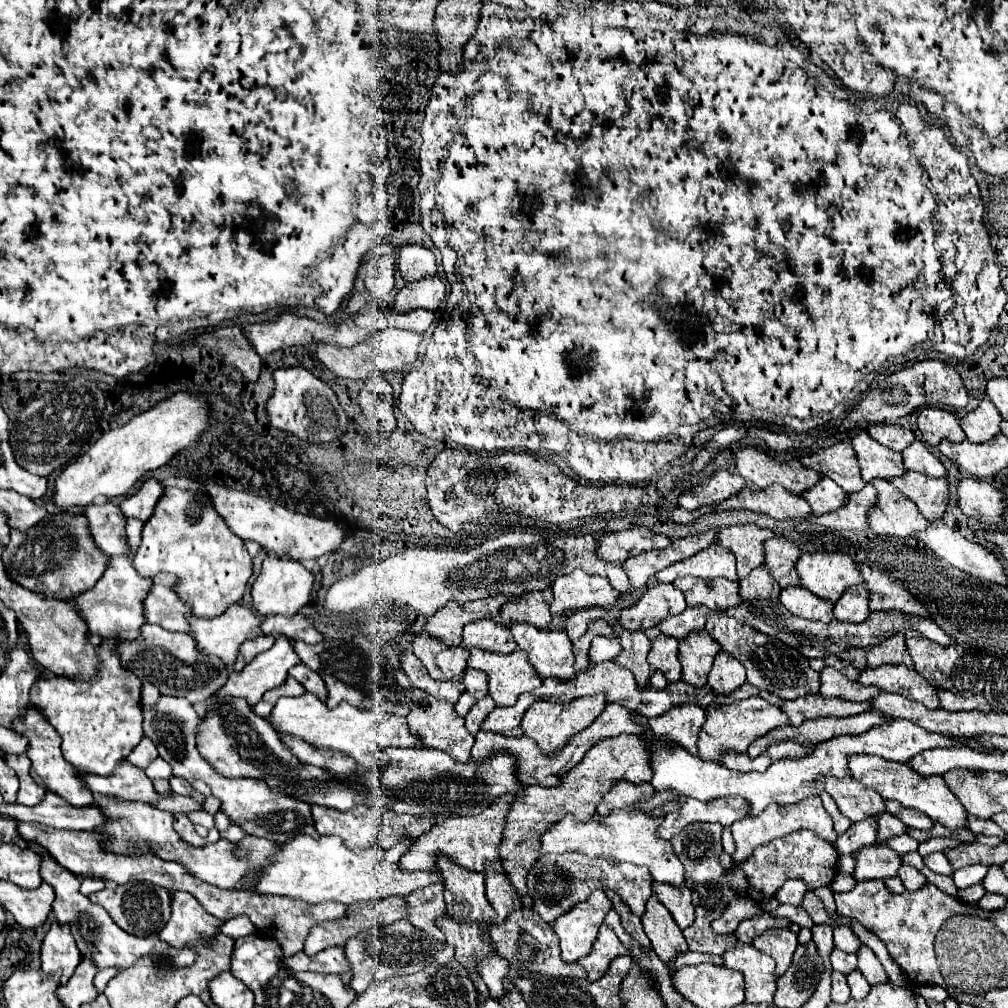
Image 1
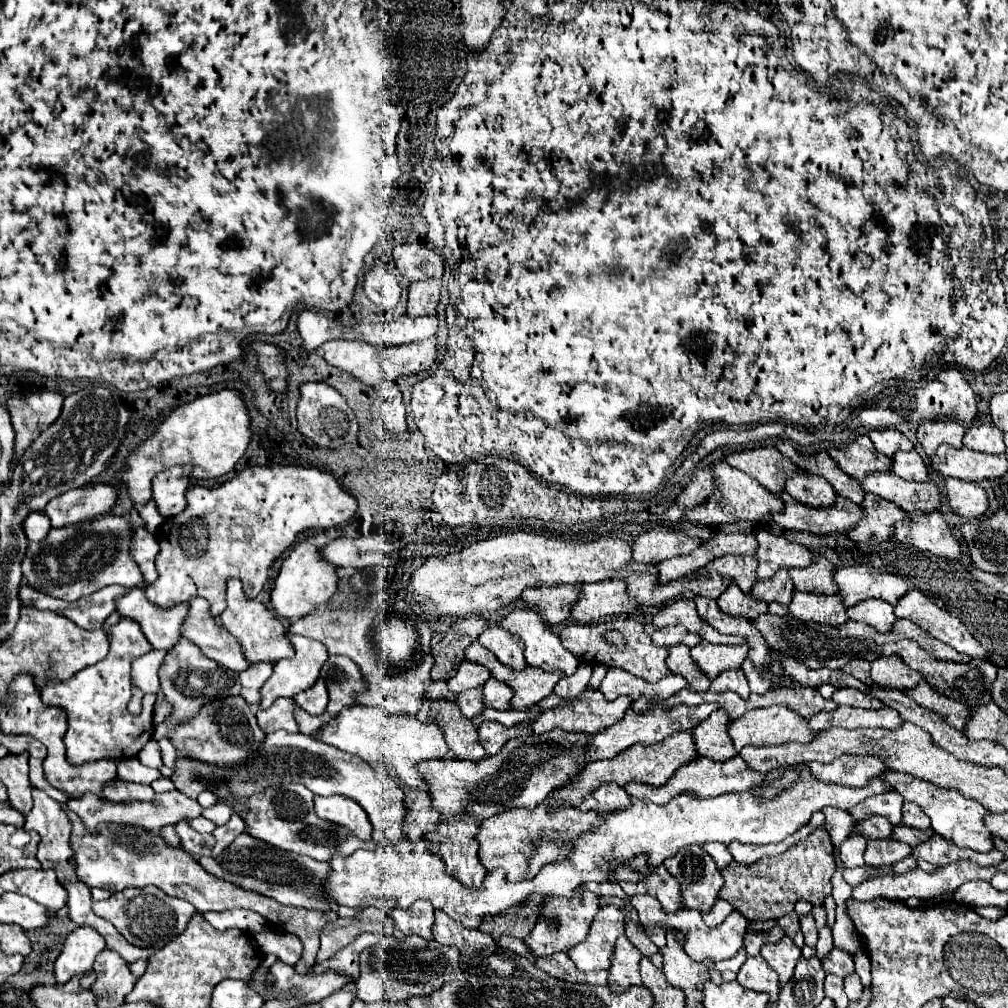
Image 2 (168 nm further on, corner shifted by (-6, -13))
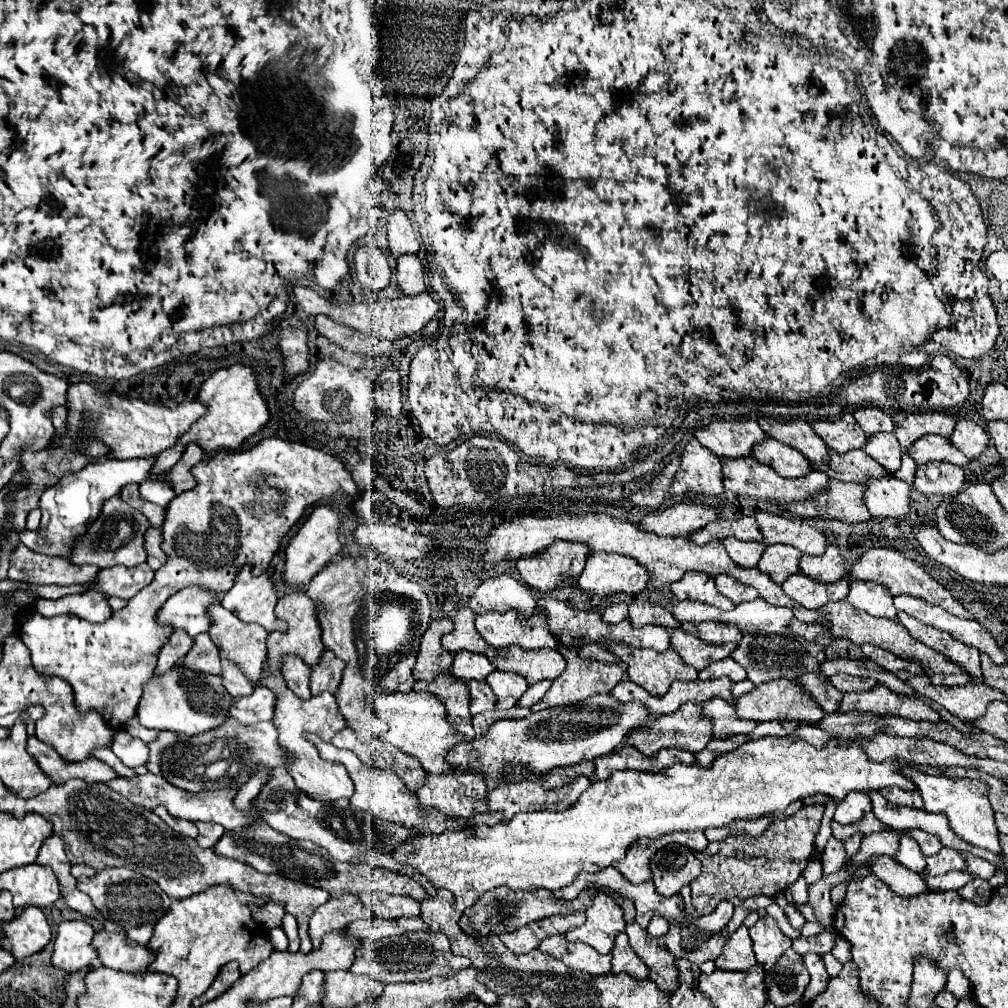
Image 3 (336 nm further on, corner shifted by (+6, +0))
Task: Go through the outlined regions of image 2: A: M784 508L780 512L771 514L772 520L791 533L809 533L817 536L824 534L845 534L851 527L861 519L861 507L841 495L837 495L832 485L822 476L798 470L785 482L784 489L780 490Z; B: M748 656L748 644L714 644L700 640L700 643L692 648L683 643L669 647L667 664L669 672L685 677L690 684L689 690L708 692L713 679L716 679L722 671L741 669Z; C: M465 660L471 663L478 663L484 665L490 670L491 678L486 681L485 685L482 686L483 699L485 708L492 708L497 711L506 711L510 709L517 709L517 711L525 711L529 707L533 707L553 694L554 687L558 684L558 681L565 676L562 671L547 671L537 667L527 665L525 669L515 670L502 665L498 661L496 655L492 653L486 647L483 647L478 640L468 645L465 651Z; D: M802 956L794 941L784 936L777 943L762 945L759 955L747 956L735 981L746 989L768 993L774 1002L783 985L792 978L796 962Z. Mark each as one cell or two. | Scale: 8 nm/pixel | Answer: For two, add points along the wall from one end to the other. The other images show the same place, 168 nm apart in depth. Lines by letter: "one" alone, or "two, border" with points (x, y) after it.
A: two, border (783, 489), (793, 498), (814, 507), (829, 505), (837, 495)
B: two, border (690, 647), (689, 653), (693, 661), (711, 680)
C: two, border (491, 678), (498, 678), (511, 688), (512, 698), (510, 704), (513, 707)
D: two, border (759, 955), (776, 973), (780, 988)

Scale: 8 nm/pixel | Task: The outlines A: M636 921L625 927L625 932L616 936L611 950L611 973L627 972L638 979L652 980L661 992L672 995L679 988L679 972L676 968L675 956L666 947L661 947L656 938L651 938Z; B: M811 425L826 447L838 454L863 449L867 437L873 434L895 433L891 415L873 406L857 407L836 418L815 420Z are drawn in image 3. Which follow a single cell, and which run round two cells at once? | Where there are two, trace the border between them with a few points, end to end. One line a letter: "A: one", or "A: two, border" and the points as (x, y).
A: two, border (625, 932), (628, 937), (629, 946), (646, 966), (648, 977)
B: two, border (852, 411), (855, 422), (866, 437)

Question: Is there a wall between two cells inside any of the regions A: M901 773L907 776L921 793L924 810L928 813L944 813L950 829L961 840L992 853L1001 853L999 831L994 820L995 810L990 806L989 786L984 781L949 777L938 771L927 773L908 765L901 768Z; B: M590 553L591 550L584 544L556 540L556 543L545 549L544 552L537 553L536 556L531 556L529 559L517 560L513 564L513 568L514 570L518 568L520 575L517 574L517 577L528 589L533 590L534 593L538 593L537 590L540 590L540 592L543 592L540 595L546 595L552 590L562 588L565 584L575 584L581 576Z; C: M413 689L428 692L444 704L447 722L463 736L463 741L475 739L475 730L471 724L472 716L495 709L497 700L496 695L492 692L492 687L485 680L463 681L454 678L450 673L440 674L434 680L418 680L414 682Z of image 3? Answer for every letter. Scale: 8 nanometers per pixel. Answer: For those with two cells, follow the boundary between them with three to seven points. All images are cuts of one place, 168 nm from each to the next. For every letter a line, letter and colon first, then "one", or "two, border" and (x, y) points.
A: one
B: one
C: two, border (465, 681), (469, 694), (468, 708), (472, 715)

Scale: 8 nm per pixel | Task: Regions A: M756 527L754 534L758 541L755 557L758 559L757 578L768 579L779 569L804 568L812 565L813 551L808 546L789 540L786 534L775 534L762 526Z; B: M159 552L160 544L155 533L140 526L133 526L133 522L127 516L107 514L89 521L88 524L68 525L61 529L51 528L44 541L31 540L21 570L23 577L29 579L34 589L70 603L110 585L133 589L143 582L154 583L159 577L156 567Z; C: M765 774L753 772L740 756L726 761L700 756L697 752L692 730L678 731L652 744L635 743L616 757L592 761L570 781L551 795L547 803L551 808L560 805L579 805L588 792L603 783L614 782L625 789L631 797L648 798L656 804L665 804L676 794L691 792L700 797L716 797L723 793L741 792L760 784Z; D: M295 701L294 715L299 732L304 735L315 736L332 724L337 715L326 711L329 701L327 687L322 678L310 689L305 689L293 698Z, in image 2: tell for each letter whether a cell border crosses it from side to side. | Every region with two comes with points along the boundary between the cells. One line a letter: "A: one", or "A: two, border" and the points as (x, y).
A: one
B: two, border (135, 526), (130, 541), (130, 550), (141, 570), (144, 581)
C: two, border (700, 756), (685, 762), (661, 785), (629, 780), (622, 786)
D: two, border (295, 704), (297, 703), (312, 714), (320, 714), (325, 711)

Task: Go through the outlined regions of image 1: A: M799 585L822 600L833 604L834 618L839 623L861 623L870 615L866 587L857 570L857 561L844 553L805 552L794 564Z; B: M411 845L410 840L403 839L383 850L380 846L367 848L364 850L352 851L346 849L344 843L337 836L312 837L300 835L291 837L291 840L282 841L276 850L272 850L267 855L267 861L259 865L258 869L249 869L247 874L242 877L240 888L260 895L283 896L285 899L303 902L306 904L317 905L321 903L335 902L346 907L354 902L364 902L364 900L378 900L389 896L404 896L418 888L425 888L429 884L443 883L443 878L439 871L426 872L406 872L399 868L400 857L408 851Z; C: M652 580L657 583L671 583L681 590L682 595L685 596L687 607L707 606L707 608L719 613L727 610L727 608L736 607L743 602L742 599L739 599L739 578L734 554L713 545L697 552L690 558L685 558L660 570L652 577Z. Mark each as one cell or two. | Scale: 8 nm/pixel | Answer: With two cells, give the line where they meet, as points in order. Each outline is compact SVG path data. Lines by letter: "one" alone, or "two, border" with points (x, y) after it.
A: two, border (861, 583), (857, 582), (849, 585), (833, 605)
B: one
C: two, border (737, 581), (721, 576), (703, 578), (688, 575), (677, 577), (670, 582)

